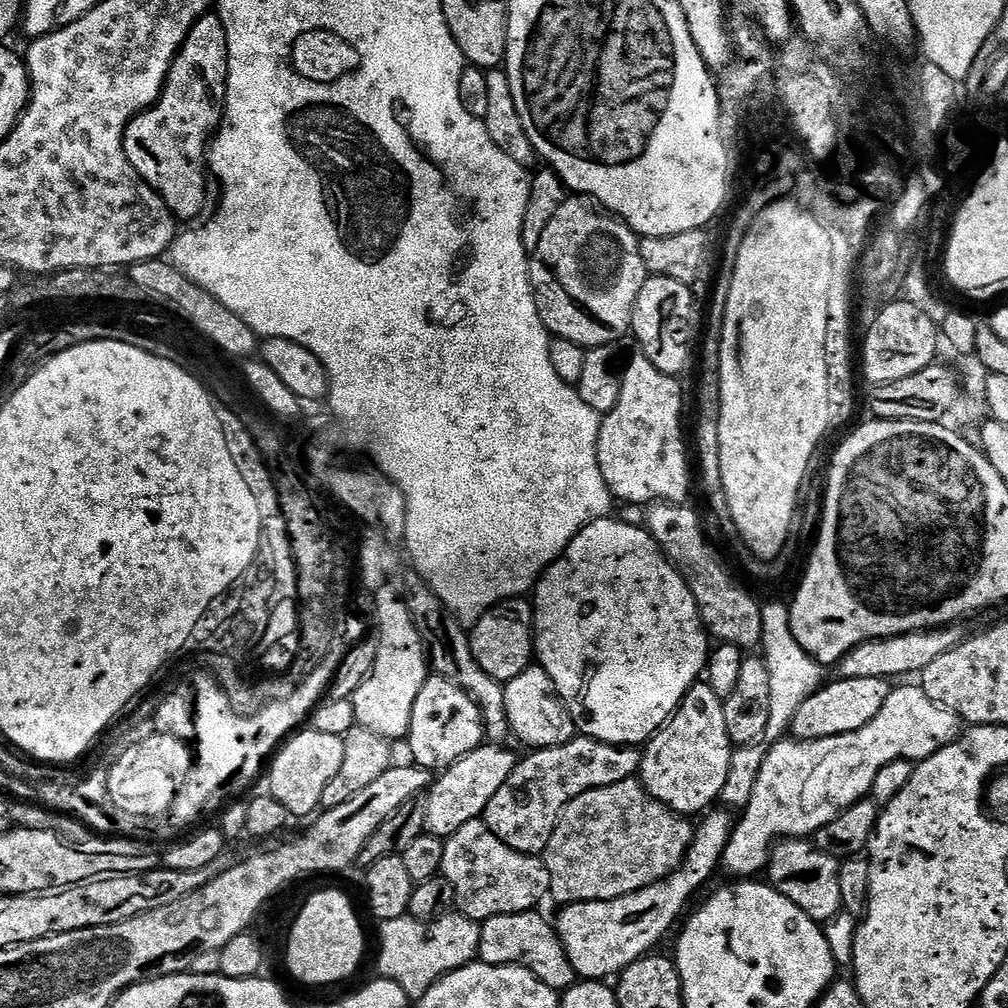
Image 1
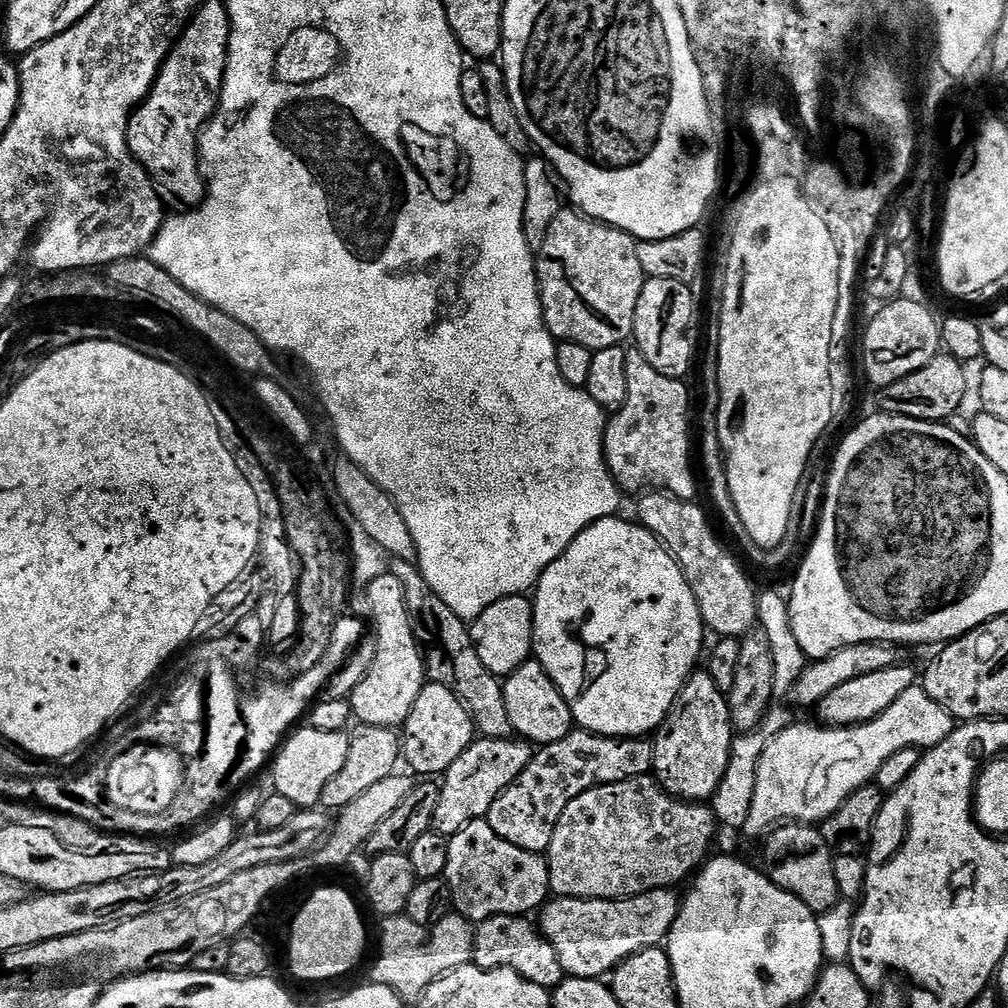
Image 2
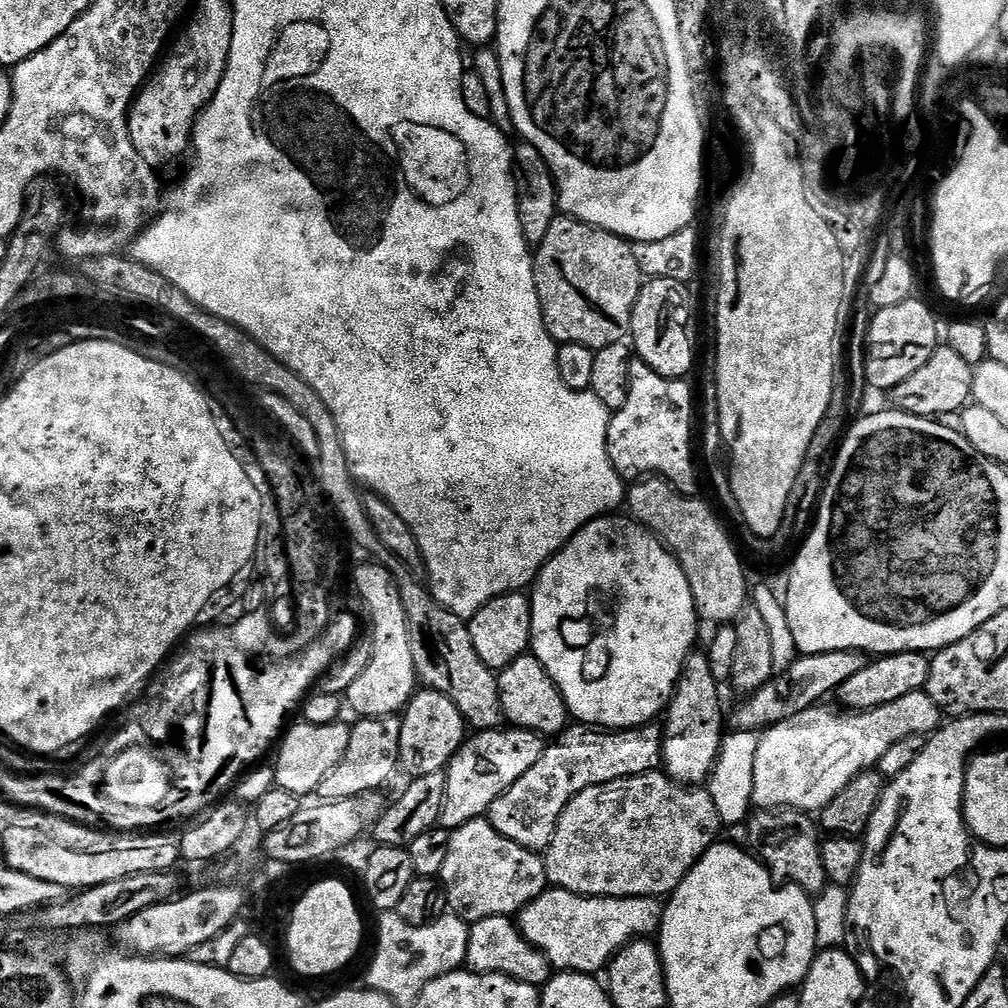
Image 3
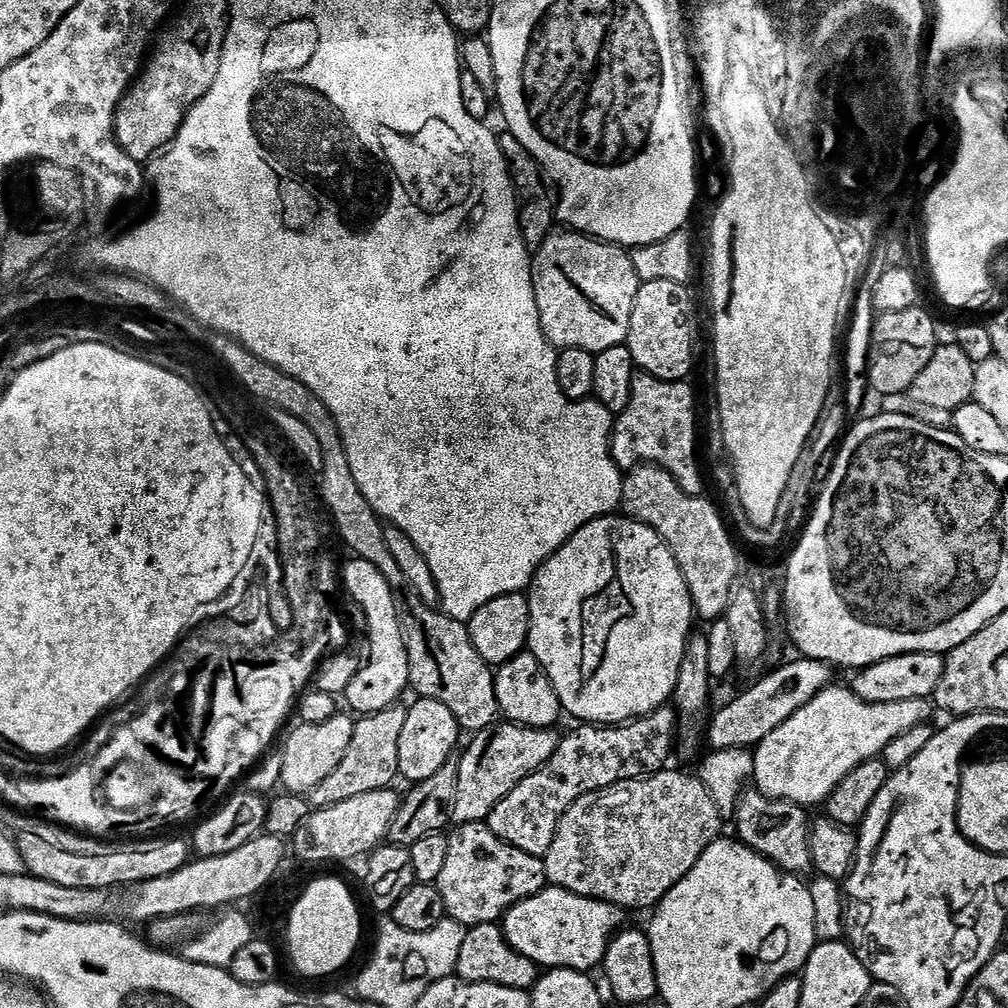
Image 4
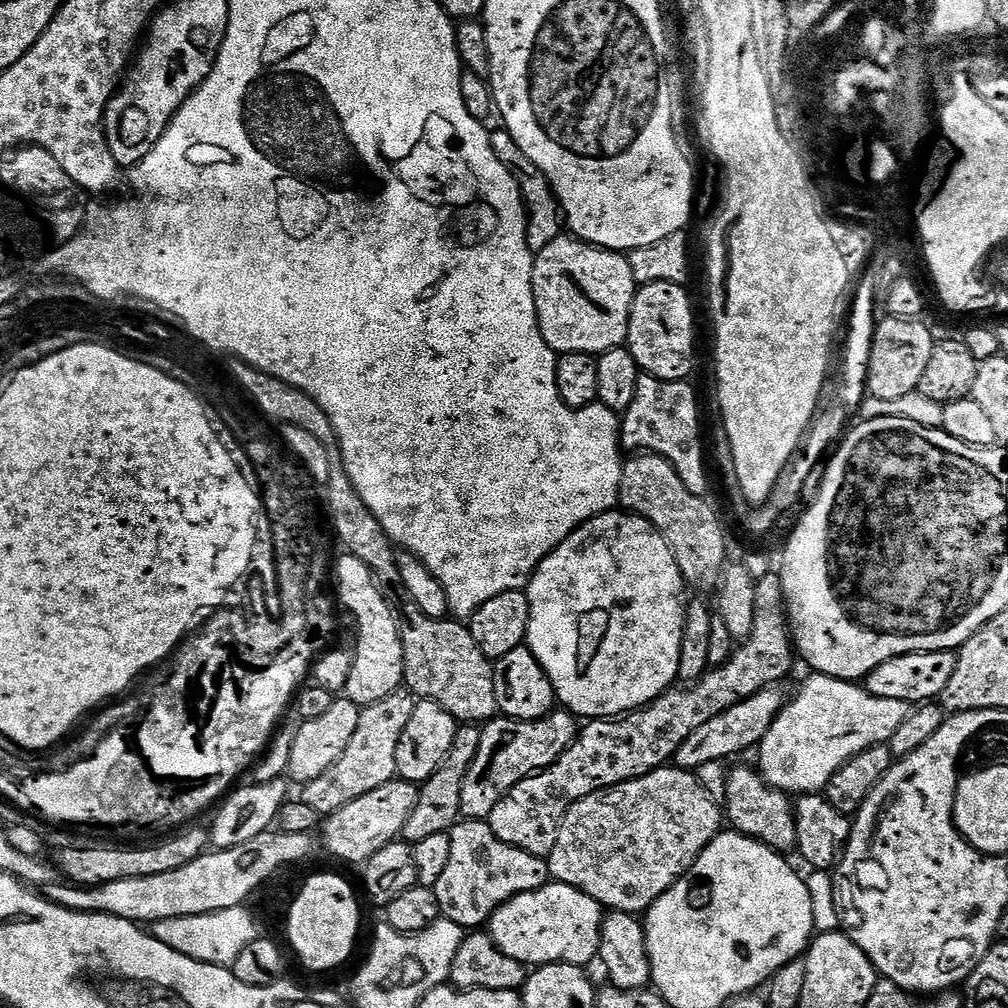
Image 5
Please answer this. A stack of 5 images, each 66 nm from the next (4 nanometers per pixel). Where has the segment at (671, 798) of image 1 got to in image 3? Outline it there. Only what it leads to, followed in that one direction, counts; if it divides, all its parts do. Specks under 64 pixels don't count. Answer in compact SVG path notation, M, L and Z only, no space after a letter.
M694 650L682 666L680 681L676 683L676 693L666 709L668 721L663 721L664 745L662 746L663 771L671 780L689 786L704 786L709 783L716 759L726 735L726 712L720 705L718 682L710 670L708 653Z

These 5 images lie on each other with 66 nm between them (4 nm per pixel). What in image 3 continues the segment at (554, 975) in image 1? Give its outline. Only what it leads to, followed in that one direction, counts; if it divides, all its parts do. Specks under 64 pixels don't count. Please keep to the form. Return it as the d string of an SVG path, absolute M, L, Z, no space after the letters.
M495 916L475 921L468 930L466 964L471 971L509 976L527 984L543 986L552 979L554 969L548 957L520 932L517 921L510 916Z

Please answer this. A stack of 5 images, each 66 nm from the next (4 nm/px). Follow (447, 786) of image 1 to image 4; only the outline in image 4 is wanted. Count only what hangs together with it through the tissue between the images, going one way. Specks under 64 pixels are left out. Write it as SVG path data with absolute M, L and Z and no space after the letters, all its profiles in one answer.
M497 722L491 728L475 733L469 739L472 741L469 742L464 756L459 757L458 796L454 798L452 824L459 826L487 821L494 806L498 806L498 802L502 802L502 798L506 798L506 794L510 794L510 790L514 790L514 786L518 786L518 782L522 782L530 774L534 774L534 770L538 770L543 764L550 762L554 750L558 750L562 739L561 733L558 733L556 728L527 728L511 722Z

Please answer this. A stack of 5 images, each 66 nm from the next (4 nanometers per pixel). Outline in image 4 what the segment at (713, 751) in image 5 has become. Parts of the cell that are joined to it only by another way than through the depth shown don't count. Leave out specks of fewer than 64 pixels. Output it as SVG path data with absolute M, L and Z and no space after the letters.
M795 658L789 664L768 672L757 684L752 684L741 696L711 713L706 729L706 744L712 750L730 750L731 747L751 749L761 744L782 722L786 722L798 710L810 702L823 688L833 683L834 669L821 660Z

